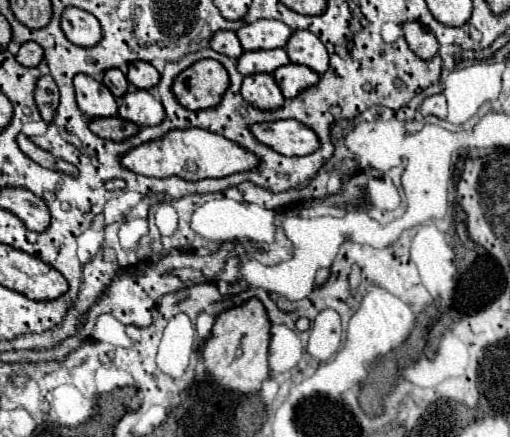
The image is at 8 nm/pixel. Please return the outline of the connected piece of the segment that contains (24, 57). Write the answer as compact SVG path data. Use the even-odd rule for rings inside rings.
M26 42L26 44L22 44L16 60L22 66L38 66L44 60L44 50L36 42Z

